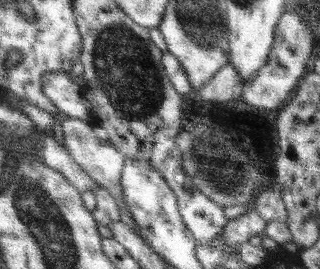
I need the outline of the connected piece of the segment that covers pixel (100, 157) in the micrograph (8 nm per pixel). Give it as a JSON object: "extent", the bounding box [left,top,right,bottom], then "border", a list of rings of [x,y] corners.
{"extent":[62,116,136,230],"border":[[[65,116],[62,117],[62,129],[64,130],[64,145],[68,149],[70,158],[83,170],[84,174],[110,193],[120,211],[120,221],[130,225],[132,230],[136,229],[136,220],[132,218],[128,205],[123,201],[123,188],[120,184],[120,177],[122,177],[123,166],[127,158],[108,142],[102,142],[95,137],[93,122],[87,123],[75,117]]]}

